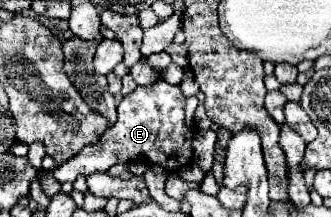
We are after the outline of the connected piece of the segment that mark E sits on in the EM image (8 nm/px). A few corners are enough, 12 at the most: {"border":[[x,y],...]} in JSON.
{"border":[[165,80],[117,106],[97,144],[51,170],[63,182],[145,160],[193,158],[185,96]]}

